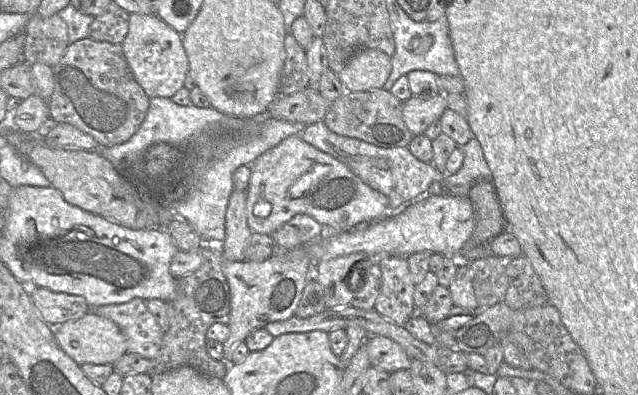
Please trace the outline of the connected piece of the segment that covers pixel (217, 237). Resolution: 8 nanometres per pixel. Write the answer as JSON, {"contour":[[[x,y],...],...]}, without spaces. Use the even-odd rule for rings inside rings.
{"contour":[[[154,97],[150,98],[144,121],[129,140],[119,145],[100,147],[98,151],[119,172],[125,171],[159,195],[171,206],[170,209],[177,217],[184,219],[195,228],[203,243],[214,243],[221,248],[225,239],[226,210],[234,190],[233,172],[240,166],[251,165],[257,157],[277,146],[284,139],[295,135],[301,136],[307,127],[302,122],[288,122],[269,116],[251,118],[252,122],[243,122],[242,119],[244,118],[225,115],[211,106],[208,108],[181,106],[174,103],[171,98]],[[156,143],[172,146],[173,155],[168,162],[145,159],[148,148]]]}

